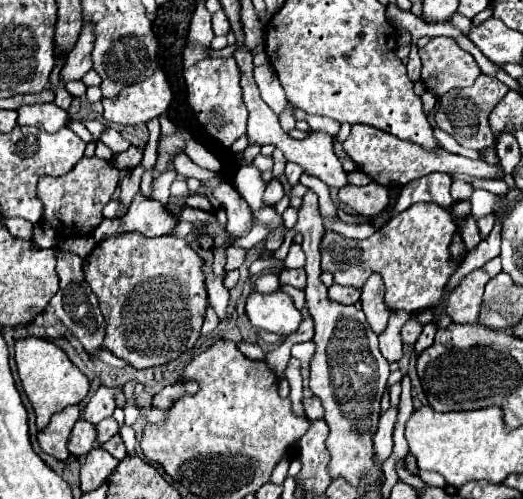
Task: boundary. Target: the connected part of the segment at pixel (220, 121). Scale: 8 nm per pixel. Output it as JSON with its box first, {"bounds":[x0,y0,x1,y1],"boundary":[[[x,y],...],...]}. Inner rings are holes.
{"bounds":[184,58,248,148],"boundary":[[[208,58],[188,68],[184,72],[184,80],[188,86],[188,102],[198,116],[198,122],[212,138],[216,138],[222,146],[230,148],[234,140],[238,140],[246,132],[246,118],[248,118],[248,110],[242,102],[240,70],[236,70],[236,60]]]}

